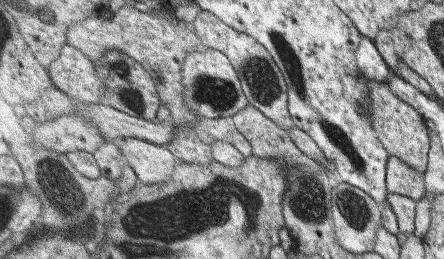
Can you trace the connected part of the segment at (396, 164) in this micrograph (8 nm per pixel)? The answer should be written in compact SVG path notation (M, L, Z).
M391 156L389 171L387 172L389 192L402 194L420 201L426 196L427 192L425 175L426 172L415 170L401 158Z

